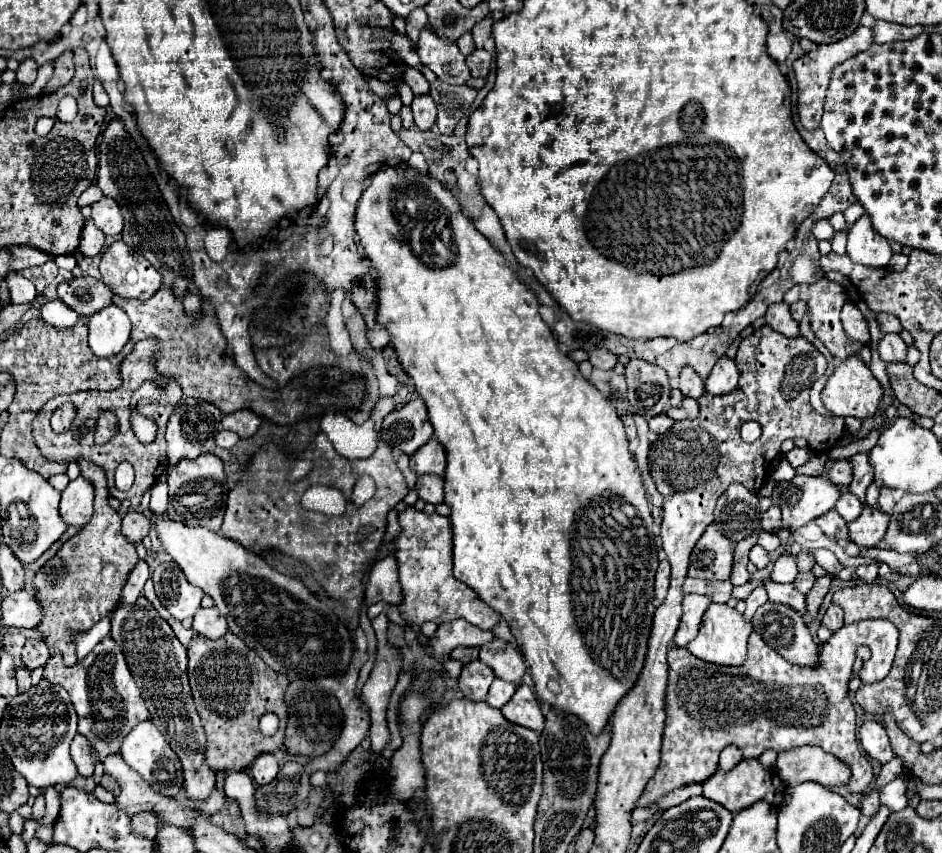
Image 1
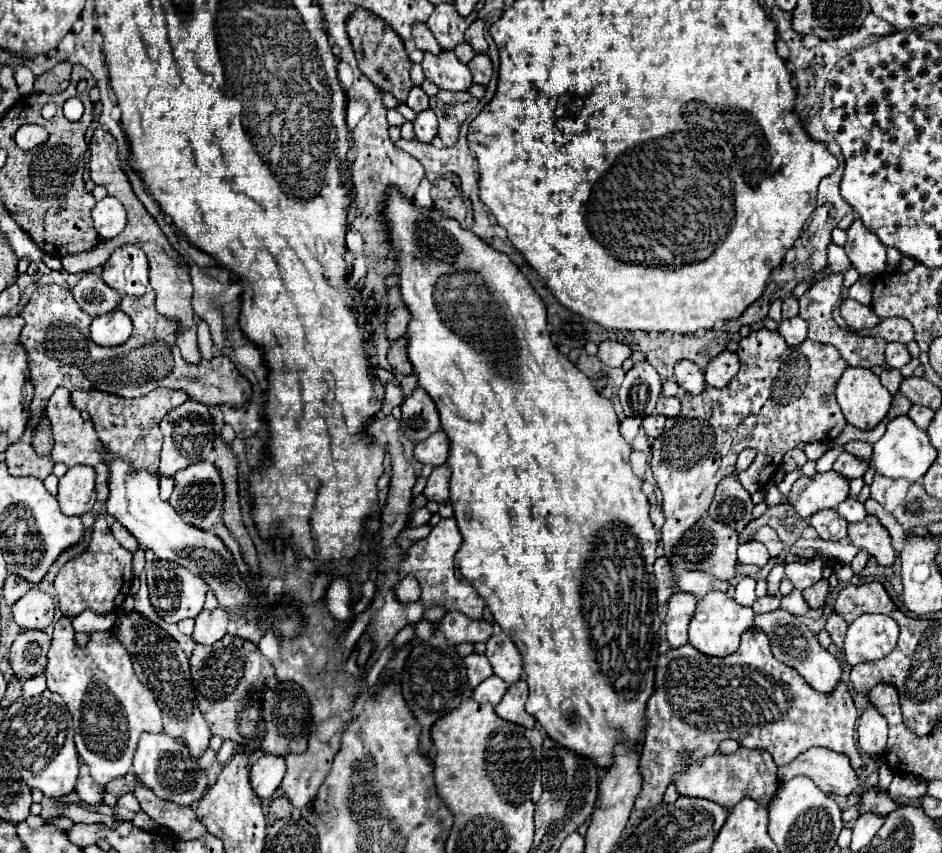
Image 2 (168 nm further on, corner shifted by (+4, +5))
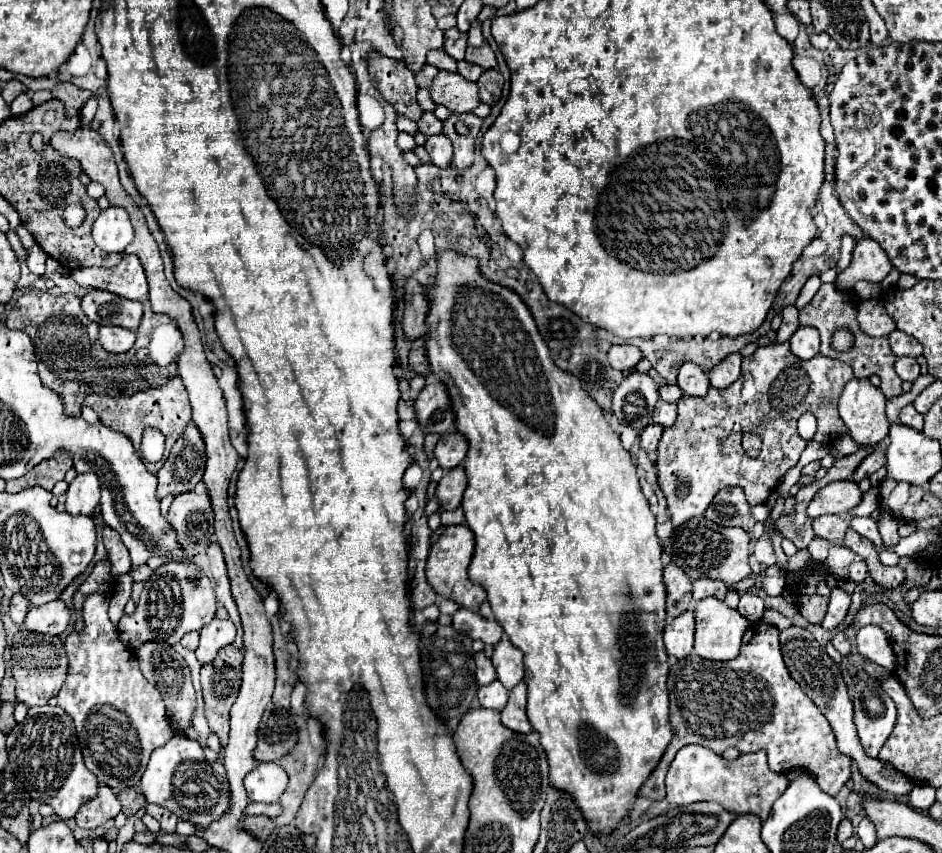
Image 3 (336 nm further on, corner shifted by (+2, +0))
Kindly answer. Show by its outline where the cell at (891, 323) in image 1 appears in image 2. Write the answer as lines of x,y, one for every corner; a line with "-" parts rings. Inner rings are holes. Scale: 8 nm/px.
886,318
868,332
870,336
880,336
888,342
902,342
902,344
908,344
914,338
914,328
904,318

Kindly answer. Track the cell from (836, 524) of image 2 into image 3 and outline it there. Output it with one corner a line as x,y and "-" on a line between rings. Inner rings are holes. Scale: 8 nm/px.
822,515
812,521
812,529
816,537
822,537
832,545
842,545
842,537
848,529
848,523
840,515

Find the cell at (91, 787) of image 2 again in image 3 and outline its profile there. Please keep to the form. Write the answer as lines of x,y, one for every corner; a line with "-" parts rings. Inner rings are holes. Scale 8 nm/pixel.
100,785
98,797
82,805
82,809
74,815
74,819
76,825
82,829
96,829
114,819
118,813
120,813
120,801
116,799
114,791
110,791
110,787
106,785

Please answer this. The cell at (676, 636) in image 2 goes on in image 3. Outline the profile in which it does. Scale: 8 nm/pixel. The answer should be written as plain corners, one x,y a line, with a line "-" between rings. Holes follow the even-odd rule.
686,611
672,619
664,629
664,645
668,655
684,659
692,653
694,645
694,611

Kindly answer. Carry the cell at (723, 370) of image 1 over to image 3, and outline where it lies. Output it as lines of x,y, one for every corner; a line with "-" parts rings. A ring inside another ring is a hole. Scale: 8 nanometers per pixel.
732,353
726,359
722,359
710,373
710,383
716,389
726,389
728,385
732,385
738,377
740,377
740,363
742,363
742,355
740,353

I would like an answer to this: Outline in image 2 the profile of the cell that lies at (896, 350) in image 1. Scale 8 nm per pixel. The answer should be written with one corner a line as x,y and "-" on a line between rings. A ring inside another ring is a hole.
888,342
886,344
886,364
890,368
902,368
908,360
910,360
910,352
906,350
904,344
896,344
896,342

